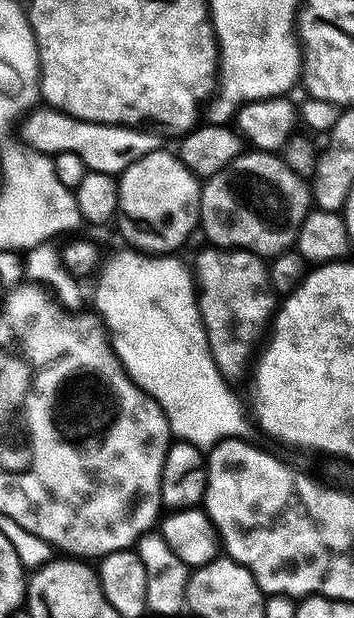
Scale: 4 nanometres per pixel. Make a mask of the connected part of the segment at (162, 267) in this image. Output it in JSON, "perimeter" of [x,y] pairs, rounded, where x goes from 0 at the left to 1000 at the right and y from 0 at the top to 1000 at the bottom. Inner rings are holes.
{"perimeter":[[[359,406],[322,409],[308,424],[302,419],[280,435],[268,448],[266,498],[305,532],[316,563],[362,602],[362,610],[398,631],[432,641],[446,657],[458,657],[469,683],[497,712],[523,712],[568,728],[596,728],[630,712],[709,707],[715,688],[706,680],[701,688],[675,644],[644,629],[653,628],[647,617],[616,600],[593,573],[593,553],[565,513],[554,461],[534,429],[528,434],[497,411],[435,414],[412,408]]]}

